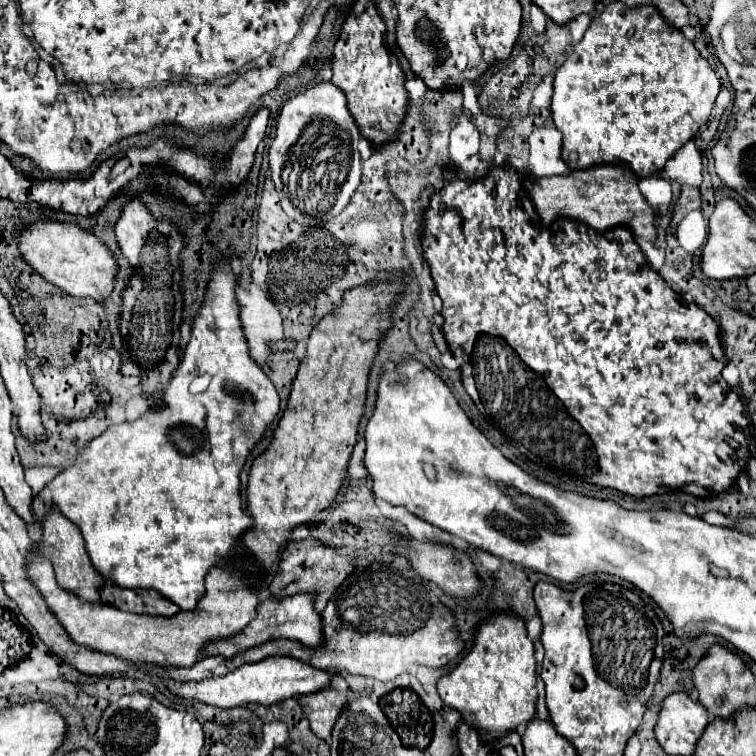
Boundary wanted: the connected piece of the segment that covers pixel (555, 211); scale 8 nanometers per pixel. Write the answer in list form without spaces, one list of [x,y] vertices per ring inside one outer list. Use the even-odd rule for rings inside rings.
[[[600,164],[586,170],[570,172],[566,178],[532,178],[526,182],[526,190],[530,190],[530,198],[534,202],[534,208],[538,210],[538,216],[542,222],[550,224],[556,216],[566,214],[566,218],[578,218],[580,222],[586,222],[594,230],[608,230],[612,226],[630,226],[636,236],[656,242],[656,210],[646,202],[646,198],[638,190],[638,178],[626,168],[626,166],[612,166],[612,164]]]

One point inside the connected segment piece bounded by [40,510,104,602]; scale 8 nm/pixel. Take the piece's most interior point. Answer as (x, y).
(62, 545)

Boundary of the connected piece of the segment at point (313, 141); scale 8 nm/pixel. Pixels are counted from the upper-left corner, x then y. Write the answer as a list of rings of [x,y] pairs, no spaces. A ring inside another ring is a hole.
[[[318,82],[282,106],[268,156],[276,192],[292,220],[300,222],[300,212],[322,212],[332,218],[346,208],[360,182],[358,138],[360,132],[348,112],[346,94],[332,82]],[[330,122],[338,130],[328,130]]]

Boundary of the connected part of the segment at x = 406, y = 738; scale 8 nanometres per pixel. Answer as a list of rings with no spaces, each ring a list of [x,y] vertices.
[[[396,688],[380,698],[380,708],[396,728],[402,744],[426,750],[434,736],[434,718],[422,696],[412,688]]]

